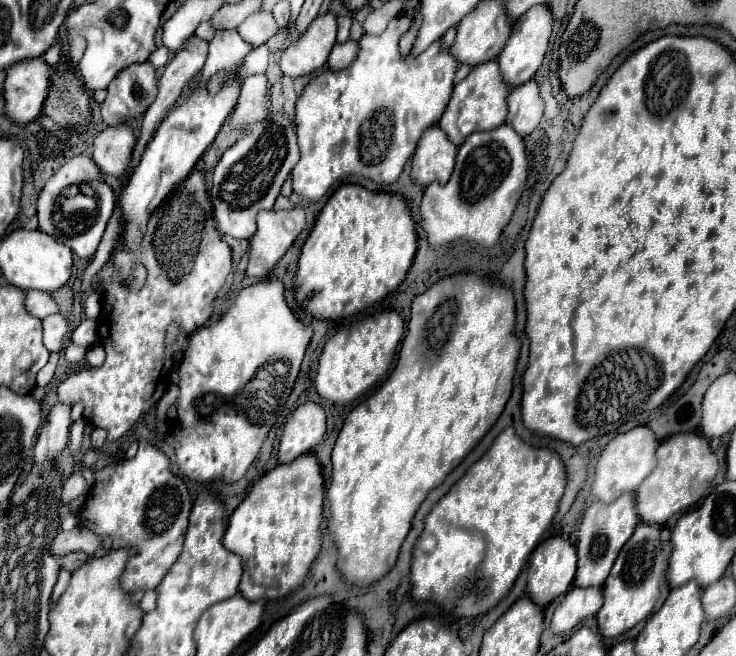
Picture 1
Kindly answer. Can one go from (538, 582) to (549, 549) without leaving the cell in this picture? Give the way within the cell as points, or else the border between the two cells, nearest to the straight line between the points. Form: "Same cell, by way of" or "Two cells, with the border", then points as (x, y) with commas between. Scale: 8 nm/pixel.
Same cell, by way of (534, 581), (548, 567)

